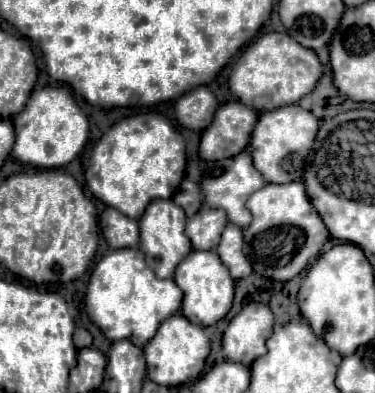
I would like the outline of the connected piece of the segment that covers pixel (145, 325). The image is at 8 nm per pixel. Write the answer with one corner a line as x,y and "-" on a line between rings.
120,248
106,254
92,270
84,306
88,318
104,332
108,340
130,340
136,346
148,344
156,334
160,322
180,310
184,292
176,288
176,282
160,280
144,262
140,248

